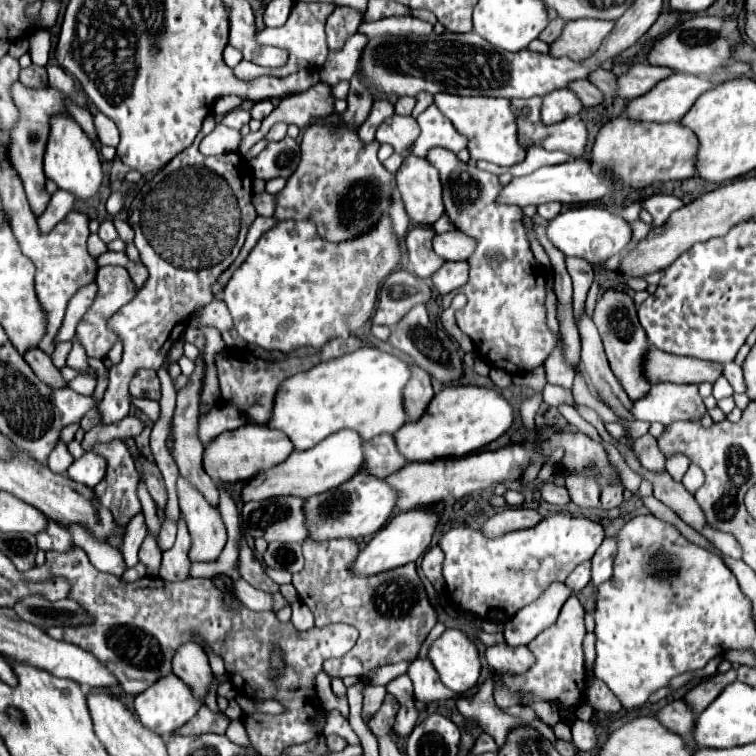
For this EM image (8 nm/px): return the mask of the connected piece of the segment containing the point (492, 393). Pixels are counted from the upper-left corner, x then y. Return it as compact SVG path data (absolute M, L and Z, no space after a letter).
M451 385L433 397L425 415L419 421L407 421L395 433L395 441L399 451L409 461L463 457L499 439L513 425L513 413L513 407L495 389L477 385Z

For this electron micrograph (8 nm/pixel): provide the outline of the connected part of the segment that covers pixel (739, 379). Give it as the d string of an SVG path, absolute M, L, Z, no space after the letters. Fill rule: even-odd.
M725 363L723 365L723 377L731 383L731 387L735 389L735 393L747 393L747 385L743 381L743 371L737 363Z

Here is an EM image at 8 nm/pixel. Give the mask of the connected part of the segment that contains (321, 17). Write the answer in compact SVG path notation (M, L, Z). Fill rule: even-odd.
M295 3L291 9L291 15L287 19L287 23L279 29L263 29L261 33L257 33L257 43L259 45L273 45L273 47L281 47L289 51L289 61L285 67L279 69L271 69L271 75L275 77L287 77L299 69L321 69L325 59L327 59L327 39L325 39L325 19L327 13L331 13L335 9L335 5L331 3Z

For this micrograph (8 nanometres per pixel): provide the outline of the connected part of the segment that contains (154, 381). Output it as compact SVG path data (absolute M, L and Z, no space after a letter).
M139 369L135 373L135 377L131 379L129 393L133 397L143 397L143 399L159 401L159 397L161 397L161 385L159 385L157 371L153 371L153 369Z

